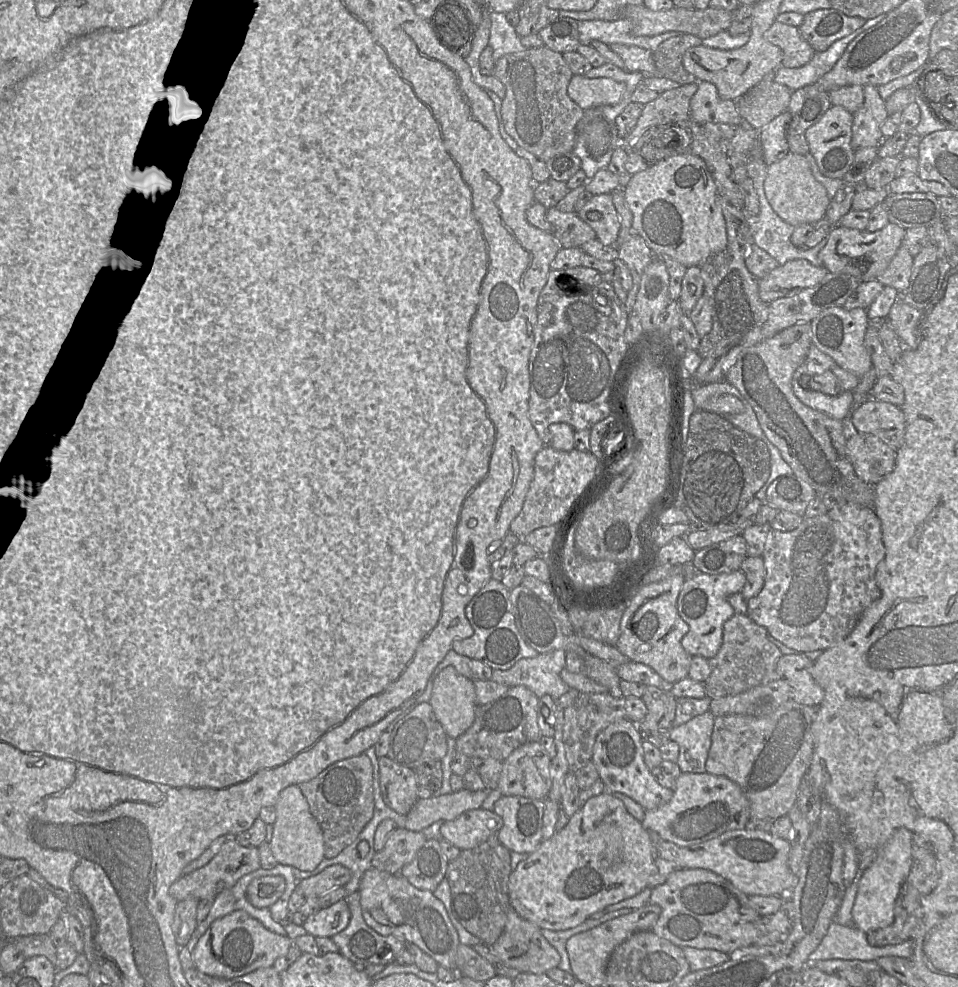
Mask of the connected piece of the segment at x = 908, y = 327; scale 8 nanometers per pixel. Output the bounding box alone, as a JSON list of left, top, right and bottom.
[887,298,922,349]

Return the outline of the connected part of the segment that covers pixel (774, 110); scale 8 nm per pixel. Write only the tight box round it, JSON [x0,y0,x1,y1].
[737,81,792,130]

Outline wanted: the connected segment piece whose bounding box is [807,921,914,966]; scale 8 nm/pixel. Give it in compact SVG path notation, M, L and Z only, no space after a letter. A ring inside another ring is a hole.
M832 922L818 947L809 955L807 966L819 960L876 961L886 956L911 959L913 941L901 944L874 947L868 943L867 933L857 927L848 927Z

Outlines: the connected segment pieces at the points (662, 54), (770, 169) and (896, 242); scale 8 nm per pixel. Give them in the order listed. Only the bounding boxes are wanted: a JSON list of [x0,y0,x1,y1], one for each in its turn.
[[653,34,702,85],[764,152,830,227],[819,223,906,282]]

